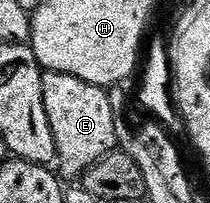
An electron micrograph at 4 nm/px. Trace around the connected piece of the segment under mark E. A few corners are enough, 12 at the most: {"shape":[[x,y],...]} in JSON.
{"shape":[[44,71],[59,174],[76,181],[117,150],[114,99]]}

